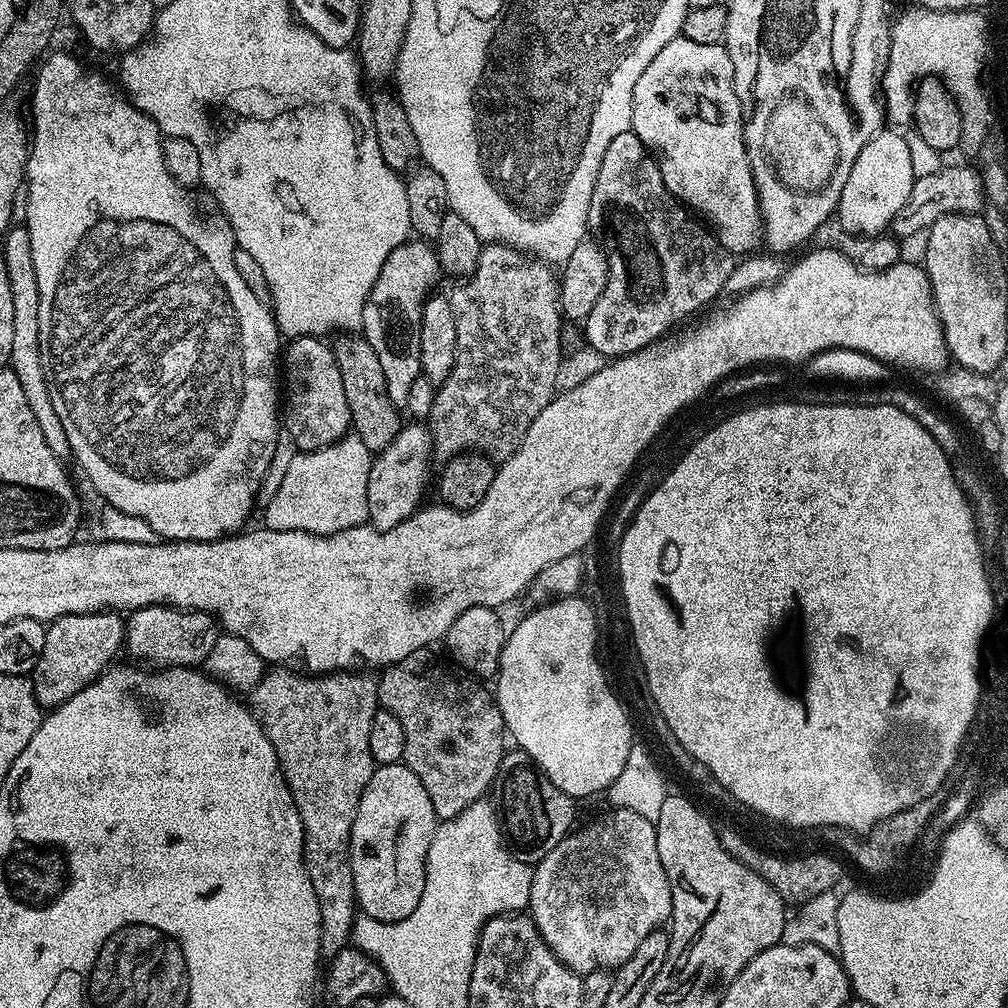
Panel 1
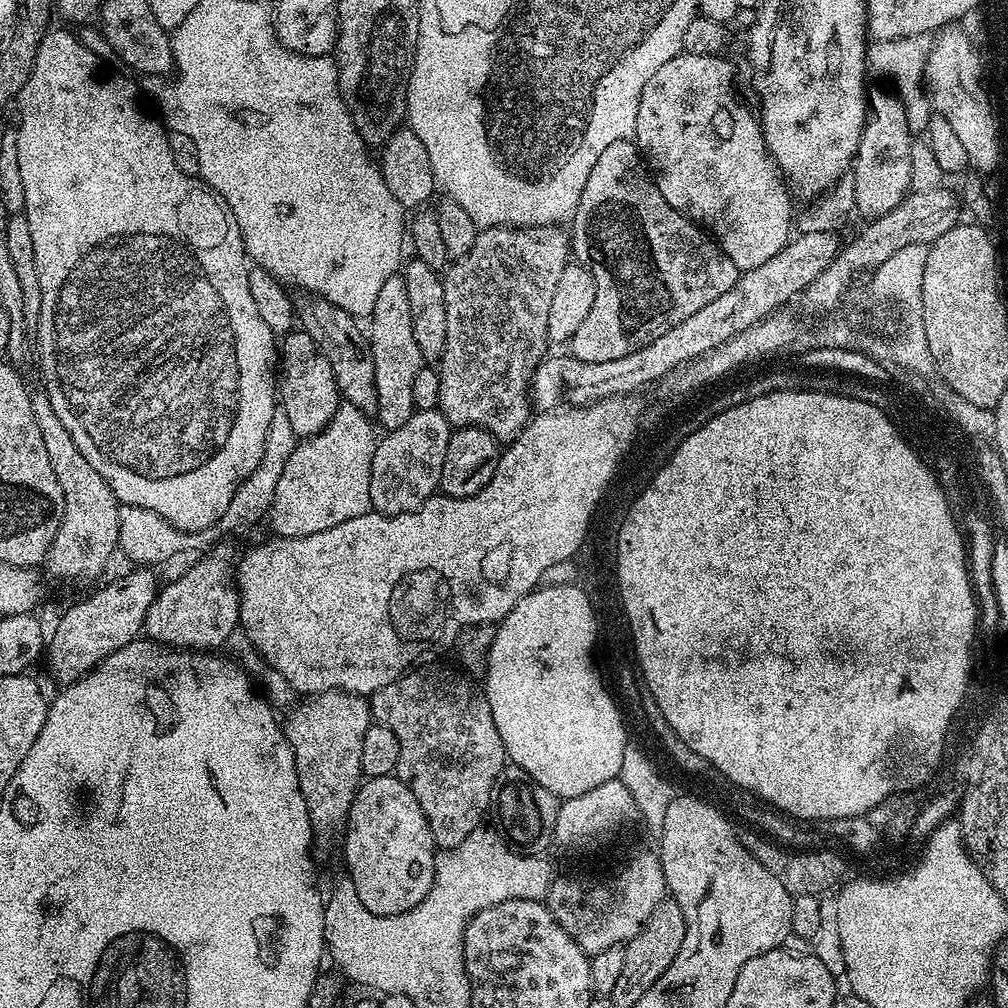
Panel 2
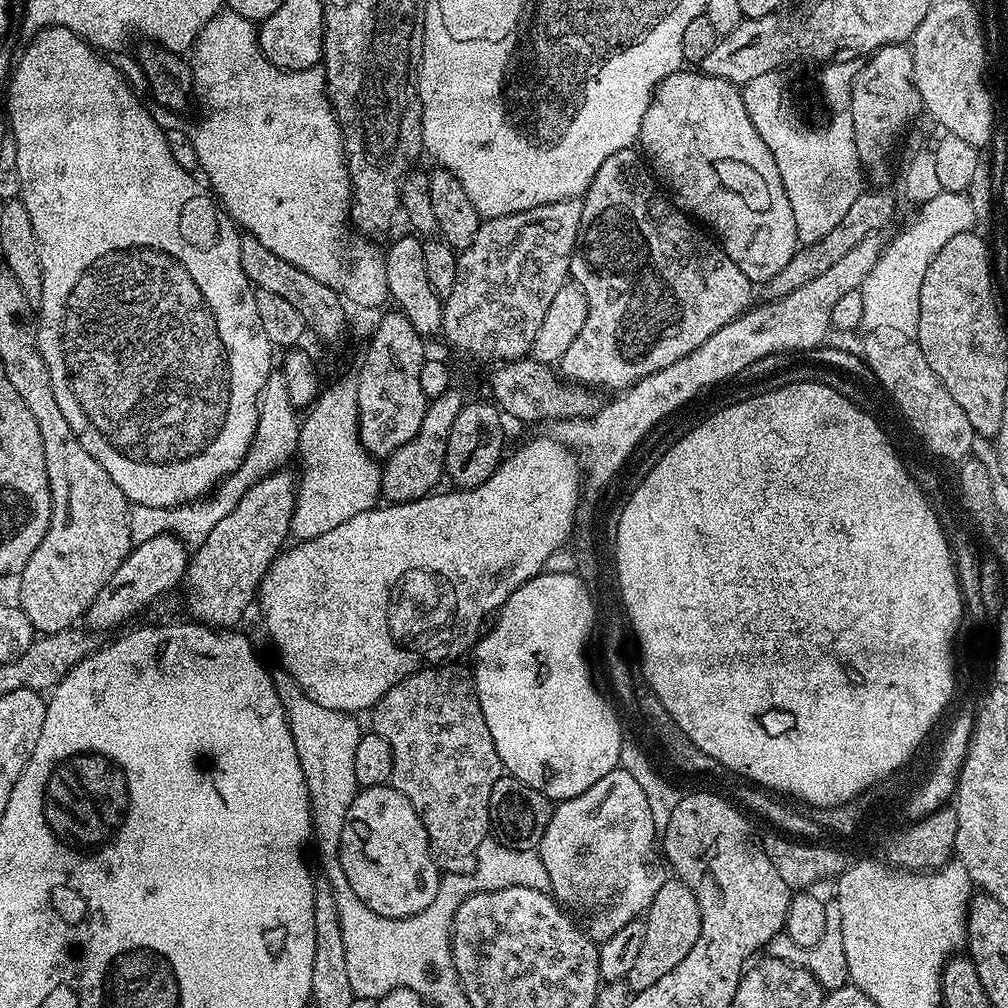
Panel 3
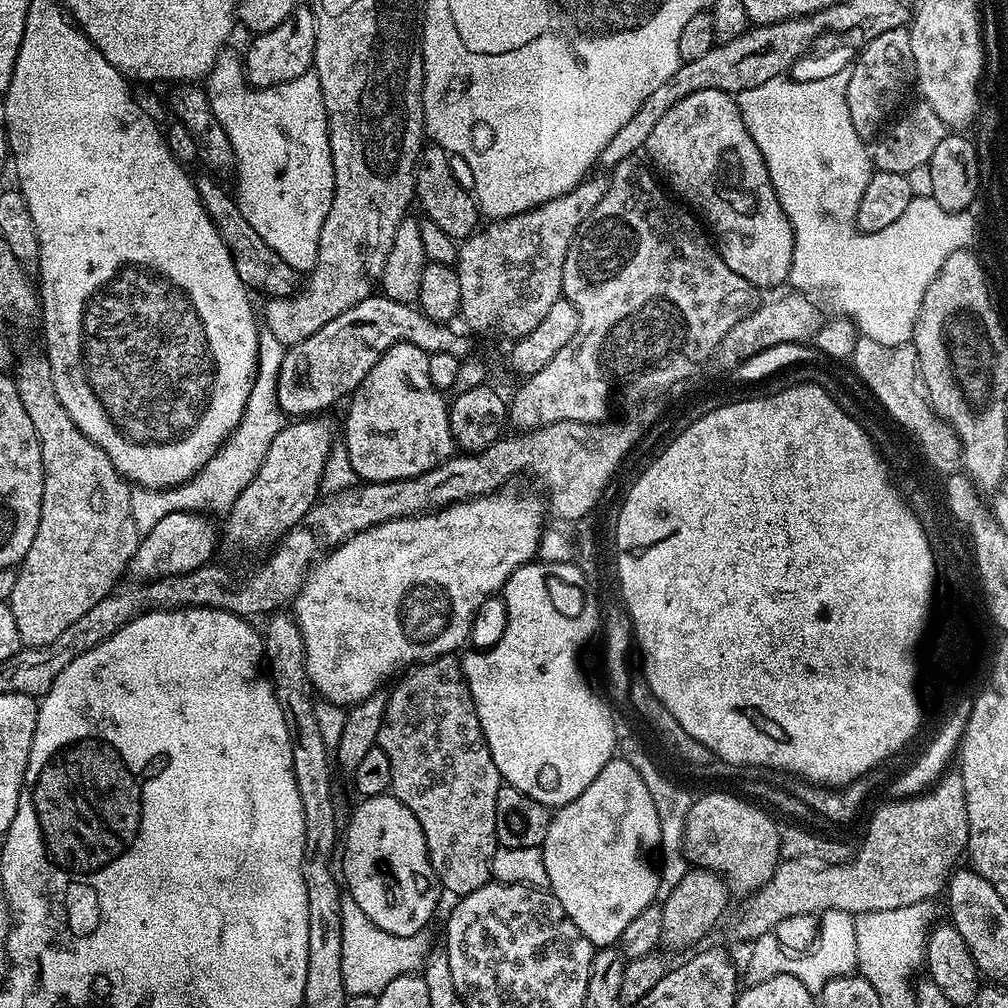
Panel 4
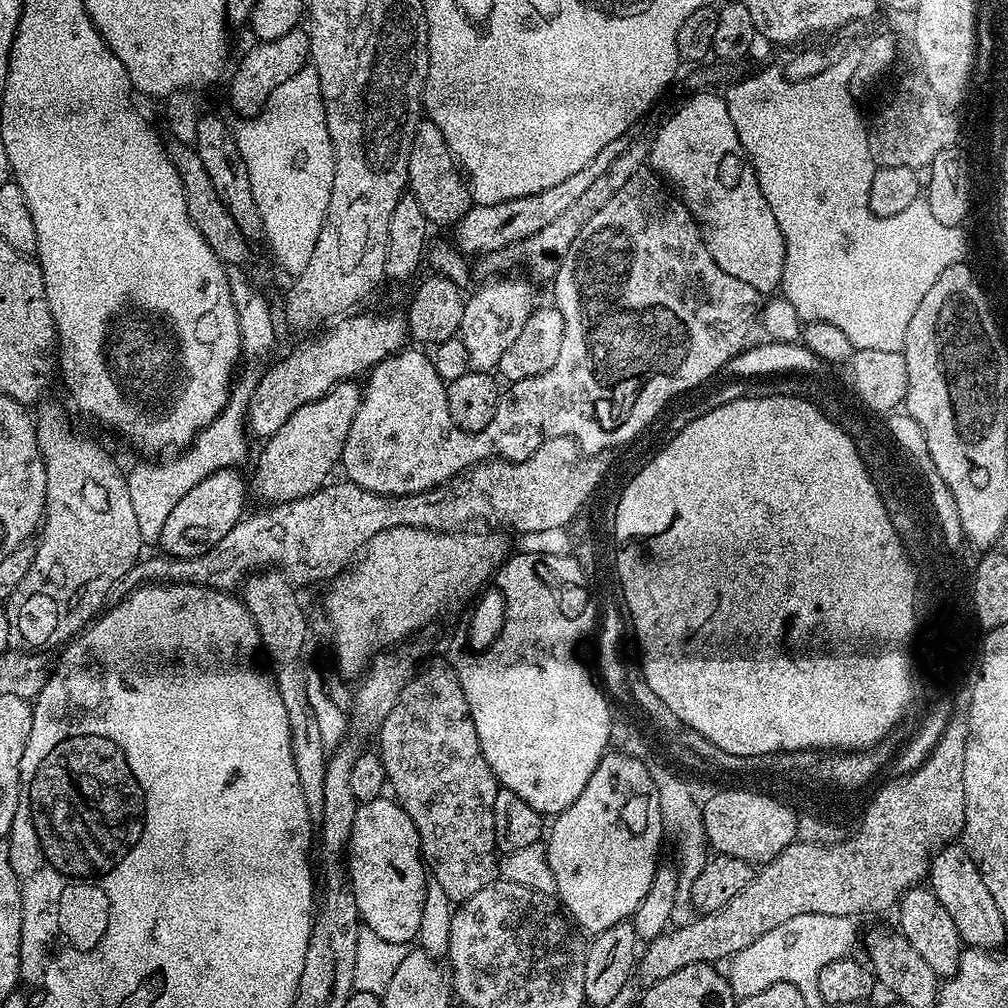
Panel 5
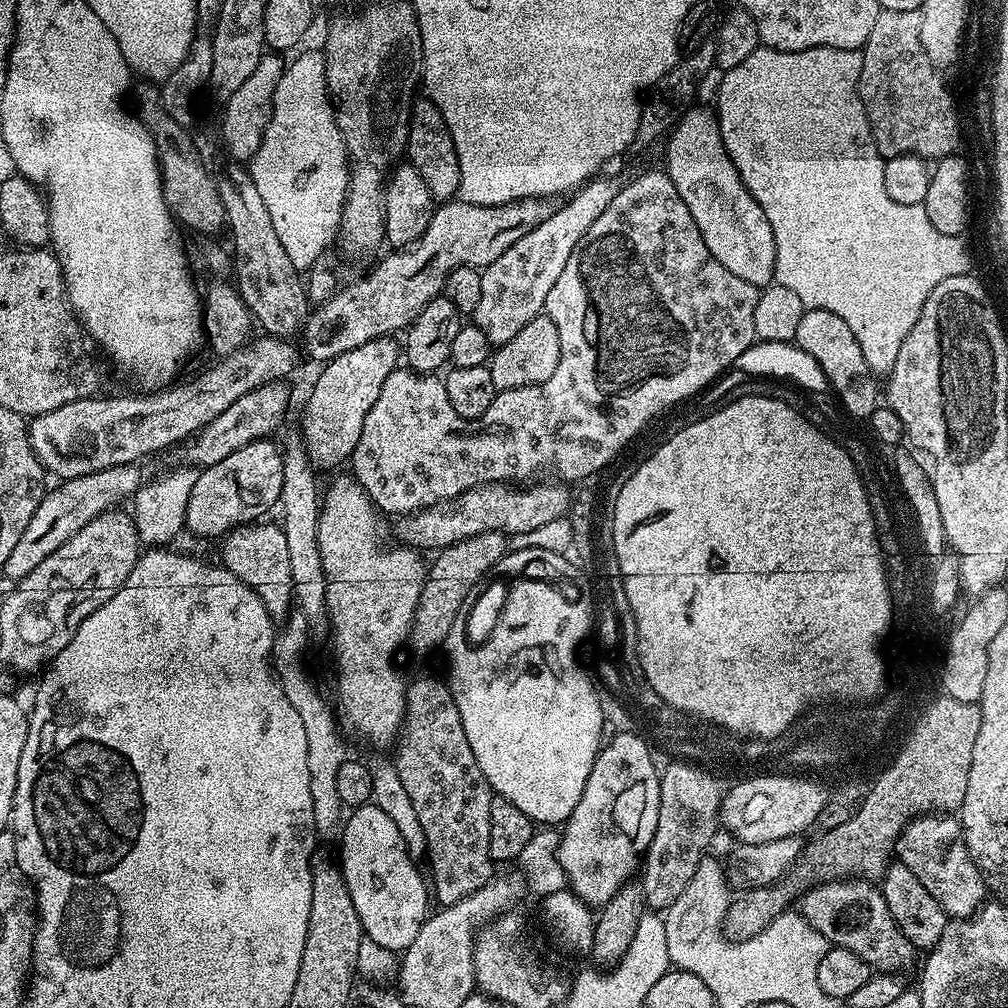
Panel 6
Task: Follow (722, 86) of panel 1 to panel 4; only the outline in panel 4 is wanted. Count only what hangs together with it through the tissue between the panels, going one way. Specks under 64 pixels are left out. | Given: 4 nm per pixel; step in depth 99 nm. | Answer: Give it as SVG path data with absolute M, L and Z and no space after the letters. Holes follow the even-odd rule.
M707 88L670 106L670 110L662 114L658 126L654 126L654 134L650 134L646 145L647 152L652 159L651 167L663 177L666 184L668 179L667 187L714 233L719 254L726 266L734 270L734 274L746 278L746 282L750 282L757 290L788 284L796 235L778 202L778 194L774 194L766 162L742 122L740 105L733 93Z

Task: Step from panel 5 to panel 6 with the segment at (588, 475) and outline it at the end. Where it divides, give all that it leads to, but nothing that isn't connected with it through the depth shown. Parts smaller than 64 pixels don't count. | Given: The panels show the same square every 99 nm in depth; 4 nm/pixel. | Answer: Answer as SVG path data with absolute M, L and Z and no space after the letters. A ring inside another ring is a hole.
M504 482L483 484L432 508L401 515L397 519L400 521L394 524L394 532L400 535L397 537L403 543L417 550L449 548L452 544L474 538L474 534L483 532L503 532L509 537L526 534L526 530L535 530L546 522L554 522L554 518L569 511L570 492L564 489L567 487L563 483L555 483L540 484L537 488L509 486Z

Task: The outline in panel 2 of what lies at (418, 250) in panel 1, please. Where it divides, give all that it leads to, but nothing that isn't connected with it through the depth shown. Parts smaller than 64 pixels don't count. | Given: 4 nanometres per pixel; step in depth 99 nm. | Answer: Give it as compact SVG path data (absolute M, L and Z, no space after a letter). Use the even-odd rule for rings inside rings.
M403 275L391 276L382 285L382 290L378 293L378 300L374 303L374 308L370 315L372 322L372 336L370 332L370 347L374 358L374 386L376 387L376 410L375 419L380 419L379 427L384 430L391 430L402 426L406 418L410 418L413 412L417 411L414 402L414 378L418 375L418 370L422 367L420 351L418 350L418 338L414 334L414 322L410 314L410 298L406 294L406 282Z

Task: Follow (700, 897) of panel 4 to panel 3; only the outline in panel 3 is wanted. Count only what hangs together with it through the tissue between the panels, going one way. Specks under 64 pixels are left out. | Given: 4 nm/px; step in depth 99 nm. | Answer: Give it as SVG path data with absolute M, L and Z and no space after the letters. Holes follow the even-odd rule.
M675 878L665 879L662 890L654 894L654 902L650 902L648 911L643 917L646 926L646 935L642 937L642 947L630 970L626 981L629 993L635 994L646 990L646 986L654 986L658 978L663 978L690 954L694 942L698 942L700 933L700 911L698 910L698 898L690 890L690 886L683 884Z

